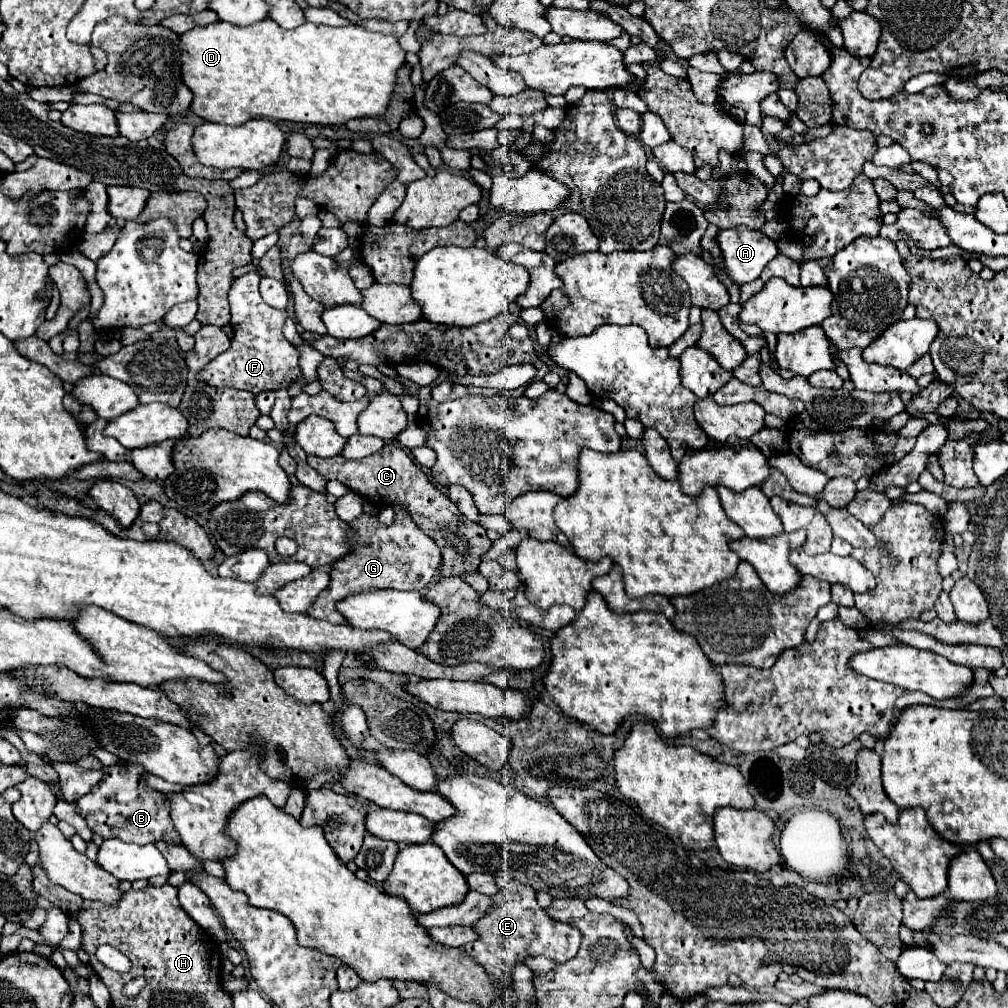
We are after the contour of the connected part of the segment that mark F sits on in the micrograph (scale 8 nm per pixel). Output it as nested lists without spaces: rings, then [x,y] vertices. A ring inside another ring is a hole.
[[[253,259],[252,263],[256,266],[256,270],[253,273],[247,273],[235,279],[235,283],[231,285],[229,289],[229,303],[231,303],[231,327],[233,327],[233,341],[231,341],[231,347],[223,353],[223,355],[217,355],[211,363],[207,363],[201,371],[199,371],[199,381],[211,385],[211,387],[231,387],[231,389],[245,389],[245,391],[251,391],[253,395],[257,393],[263,393],[263,391],[277,391],[281,387],[287,387],[291,385],[293,381],[297,381],[303,373],[301,373],[301,367],[299,367],[299,351],[283,337],[283,323],[287,319],[287,313],[285,311],[279,311],[279,309],[273,309],[269,307],[265,301],[261,298],[259,293],[259,283],[261,279],[261,273],[259,268],[259,260]]]

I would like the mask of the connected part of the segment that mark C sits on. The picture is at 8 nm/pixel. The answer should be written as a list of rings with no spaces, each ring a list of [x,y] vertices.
[[[385,443],[379,453],[373,453],[365,459],[351,461],[341,455],[321,459],[321,457],[309,455],[307,463],[317,473],[321,473],[327,481],[337,479],[351,491],[363,495],[365,499],[371,499],[375,507],[393,505],[393,503],[403,505],[409,511],[411,519],[419,525],[419,529],[423,529],[441,549],[441,553],[443,553],[441,579],[461,575],[463,571],[477,571],[477,567],[481,563],[481,555],[491,547],[491,541],[489,541],[485,529],[473,521],[463,519],[463,515],[459,515],[459,509],[455,507],[455,503],[451,503],[451,499],[447,499],[447,495],[443,495],[429,481],[429,477],[421,471],[421,467],[417,467],[417,463],[409,457],[409,453],[393,443]]]

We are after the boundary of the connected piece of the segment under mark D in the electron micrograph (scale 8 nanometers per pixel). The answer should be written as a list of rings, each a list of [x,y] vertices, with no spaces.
[[[263,19],[263,21],[247,25],[247,27],[239,27],[239,25],[217,21],[217,23],[211,23],[211,25],[203,25],[203,27],[195,27],[195,29],[187,31],[183,37],[179,37],[179,49],[181,49],[181,57],[179,57],[181,79],[183,79],[183,83],[187,87],[191,87],[191,93],[193,93],[191,111],[195,115],[199,115],[201,119],[205,119],[205,121],[223,123],[223,125],[241,125],[247,119],[267,117],[267,119],[275,119],[275,121],[285,119],[285,121],[295,121],[295,123],[340,126],[345,125],[349,119],[383,115],[383,111],[387,109],[387,103],[391,99],[393,87],[395,87],[395,73],[405,63],[405,51],[399,47],[399,41],[395,37],[391,37],[391,35],[373,33],[373,31],[367,31],[365,27],[359,27],[359,25],[329,27],[329,25],[315,25],[315,23],[309,23],[309,21],[299,25],[299,27],[295,27],[295,29],[283,29],[273,19]]]

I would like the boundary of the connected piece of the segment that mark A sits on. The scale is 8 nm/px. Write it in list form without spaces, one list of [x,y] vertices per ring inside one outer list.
[[[747,227],[719,231],[715,241],[725,261],[725,273],[739,285],[755,281],[763,267],[777,255],[775,241]]]

